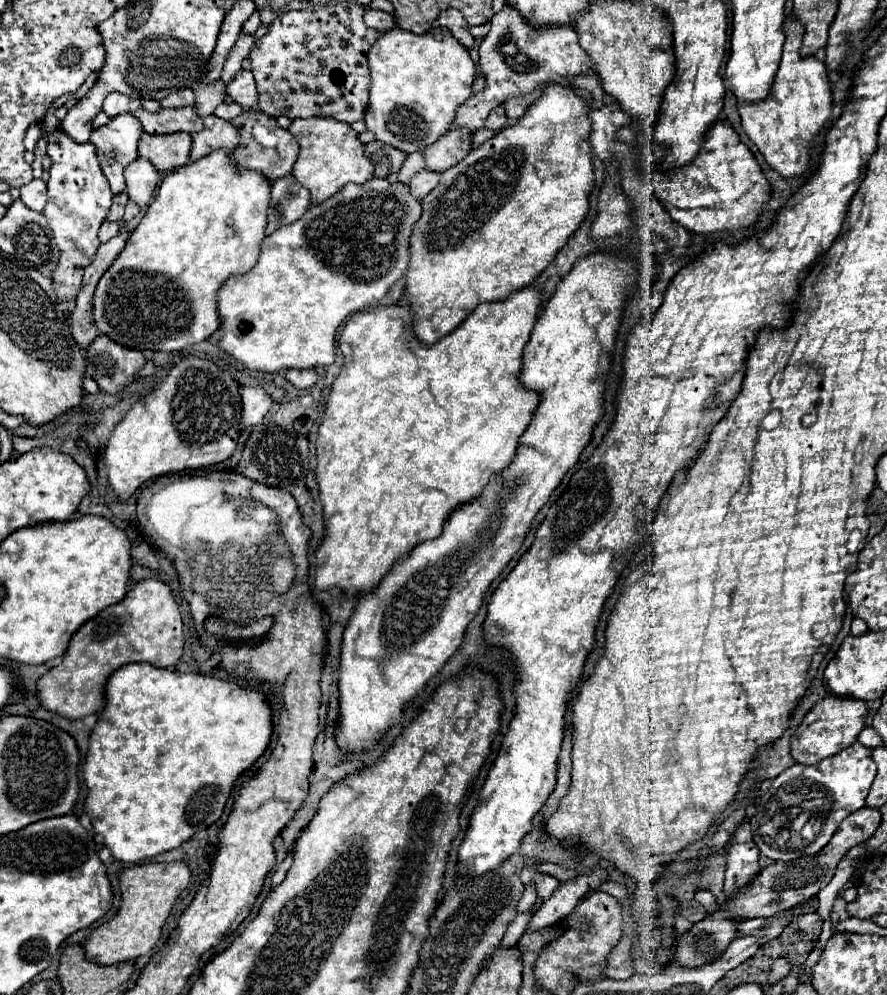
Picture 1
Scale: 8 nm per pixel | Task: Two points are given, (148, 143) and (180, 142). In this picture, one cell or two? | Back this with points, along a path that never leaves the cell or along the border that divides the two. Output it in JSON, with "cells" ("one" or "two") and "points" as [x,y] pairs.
{"cells":"one","points":[[165,145]]}

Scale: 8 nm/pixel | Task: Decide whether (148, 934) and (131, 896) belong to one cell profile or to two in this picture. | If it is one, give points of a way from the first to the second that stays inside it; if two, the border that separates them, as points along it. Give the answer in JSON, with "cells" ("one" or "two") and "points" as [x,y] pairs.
{"cells":"one","points":[[148,930],[143,920],[148,909]]}

